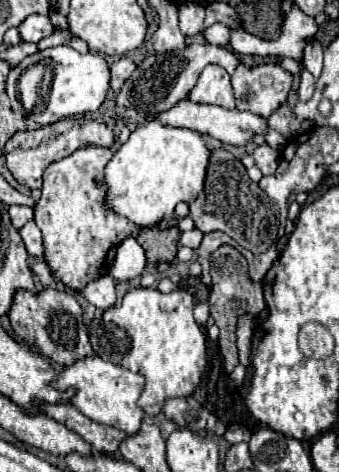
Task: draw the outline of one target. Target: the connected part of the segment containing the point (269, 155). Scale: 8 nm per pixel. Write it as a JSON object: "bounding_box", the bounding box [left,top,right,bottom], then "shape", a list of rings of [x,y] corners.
{"bounding_box":[253,146,281,176],"shape":[[[257,146],[253,152],[253,158],[255,158],[255,166],[263,172],[263,176],[271,176],[271,174],[275,174],[275,170],[279,166],[281,154],[269,146]]]}

